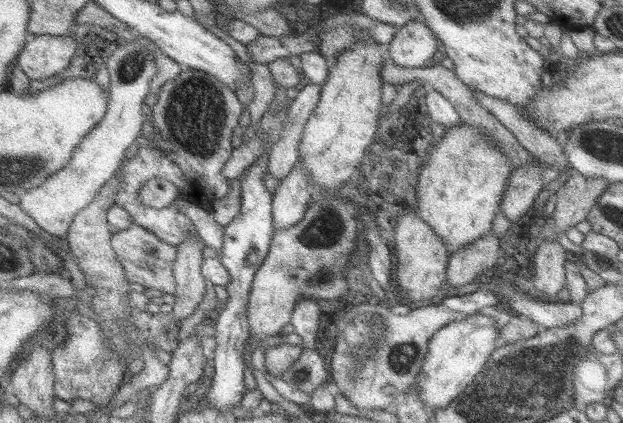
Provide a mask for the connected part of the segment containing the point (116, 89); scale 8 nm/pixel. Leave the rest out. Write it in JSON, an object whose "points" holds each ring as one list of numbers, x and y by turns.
{"points":[[133,33,132,36,135,37,133,41,129,38,127,43,117,47,107,57,107,61,105,61,110,86,108,87,108,100,103,117,87,135,83,136,83,139,80,139,69,161,61,169,47,177,41,185,27,189,19,196,18,206,21,208,21,211,28,215,39,229,43,229,45,233,54,235,56,238,61,239,64,237,74,215,91,202,104,183,114,176,120,163,125,158,125,149,135,141,139,131,141,131,141,125,144,122,144,113,142,112,143,99,149,93,149,82,157,73,156,67,153,65,153,52,157,50,157,47,145,39,145,37,139,37,136,33]]}

